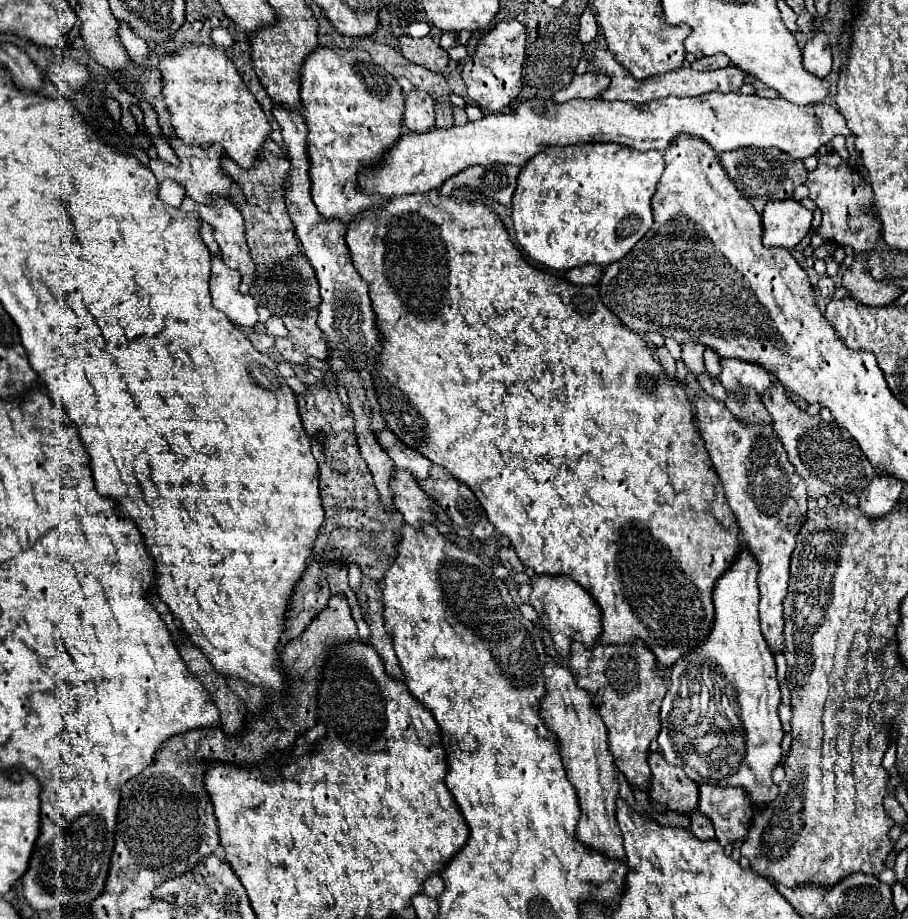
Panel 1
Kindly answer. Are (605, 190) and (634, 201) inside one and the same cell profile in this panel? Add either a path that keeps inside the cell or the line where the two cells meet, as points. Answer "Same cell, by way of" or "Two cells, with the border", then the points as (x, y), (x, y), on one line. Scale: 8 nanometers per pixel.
Same cell, by way of (620, 181)

